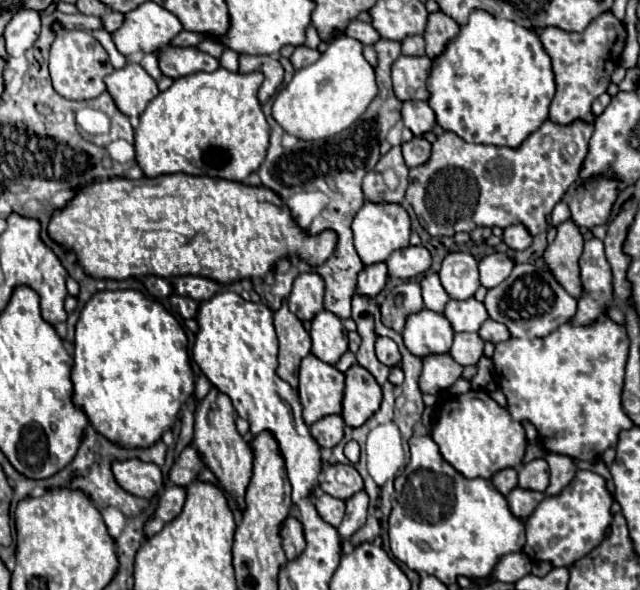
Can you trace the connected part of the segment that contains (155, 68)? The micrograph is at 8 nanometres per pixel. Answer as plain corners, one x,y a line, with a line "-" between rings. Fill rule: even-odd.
149,53
149,55
145,55
143,57
143,61
141,61
141,67
155,79
155,81
159,81
161,77
163,77
163,73
159,71
159,65
157,65
157,57
153,55
153,53

